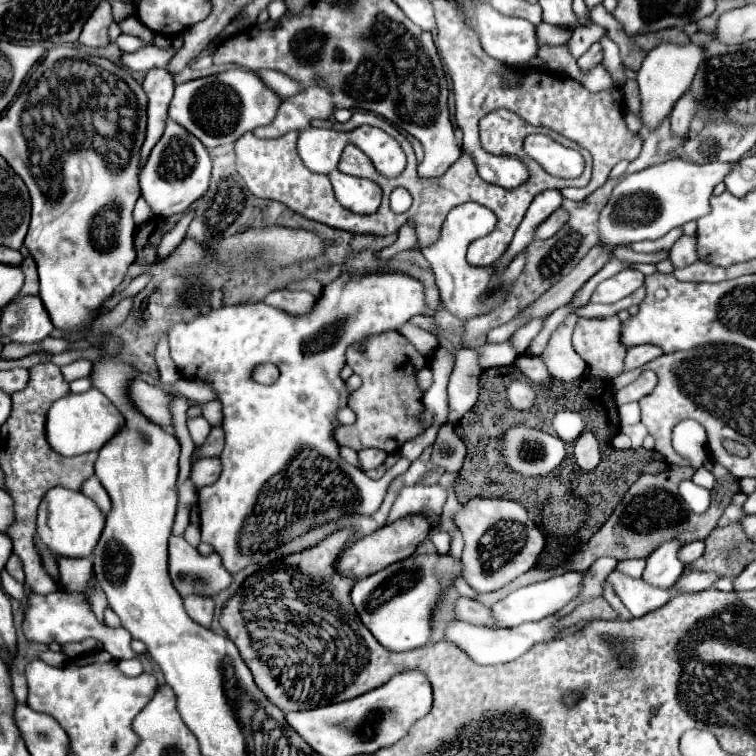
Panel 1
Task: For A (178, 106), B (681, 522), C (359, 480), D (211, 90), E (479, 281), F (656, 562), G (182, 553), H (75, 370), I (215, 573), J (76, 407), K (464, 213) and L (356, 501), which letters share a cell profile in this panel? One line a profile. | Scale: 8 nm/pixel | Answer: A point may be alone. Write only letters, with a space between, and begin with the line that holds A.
A D
B
C L
E K
F
G I
H
J

